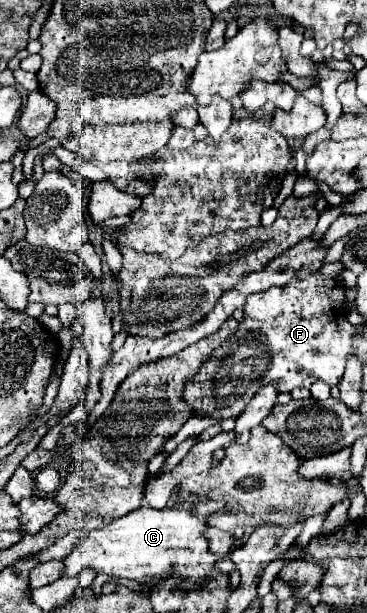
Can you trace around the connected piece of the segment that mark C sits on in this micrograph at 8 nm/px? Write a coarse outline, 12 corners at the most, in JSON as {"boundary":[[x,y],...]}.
{"boundary":[[220,502],[142,506],[90,530],[62,558],[120,582],[202,578]]}

